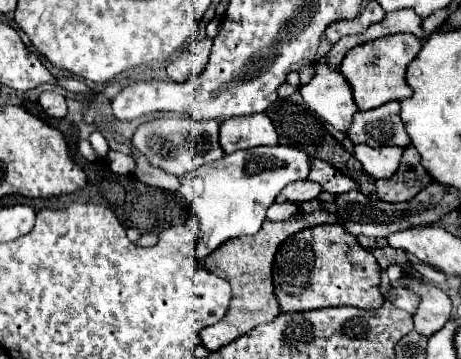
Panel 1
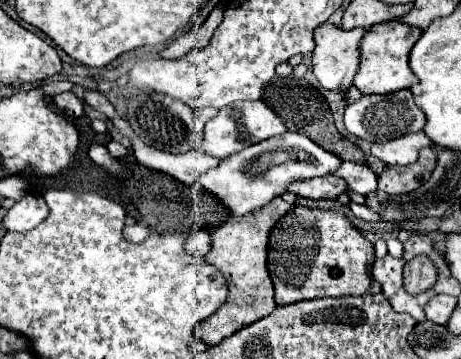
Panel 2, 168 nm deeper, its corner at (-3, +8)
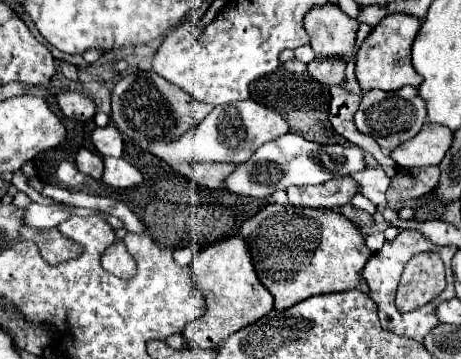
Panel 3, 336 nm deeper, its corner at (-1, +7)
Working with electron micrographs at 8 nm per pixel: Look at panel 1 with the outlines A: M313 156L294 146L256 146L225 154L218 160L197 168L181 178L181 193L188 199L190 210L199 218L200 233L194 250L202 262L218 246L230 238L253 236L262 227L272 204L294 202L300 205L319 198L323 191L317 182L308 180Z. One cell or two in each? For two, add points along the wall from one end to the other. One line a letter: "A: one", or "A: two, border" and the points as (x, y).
A: two, border (307, 179), (288, 183), (277, 194), (275, 200)

